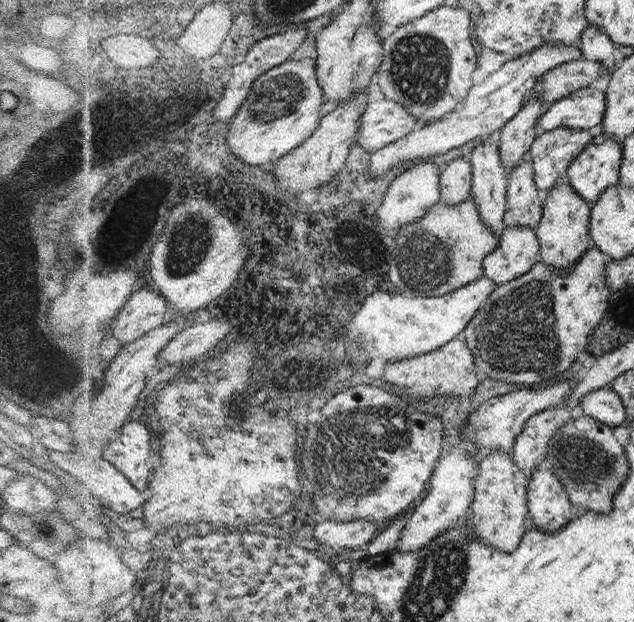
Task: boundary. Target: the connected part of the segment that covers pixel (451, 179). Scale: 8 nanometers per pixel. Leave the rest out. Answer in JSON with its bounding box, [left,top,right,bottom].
[441,157,472,206]

